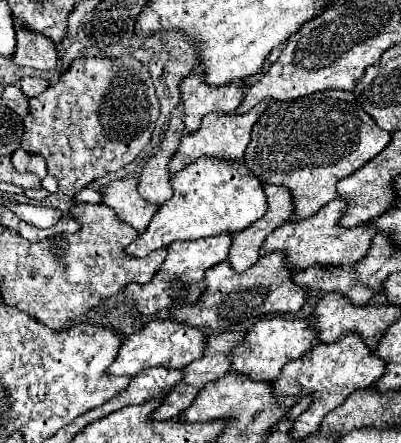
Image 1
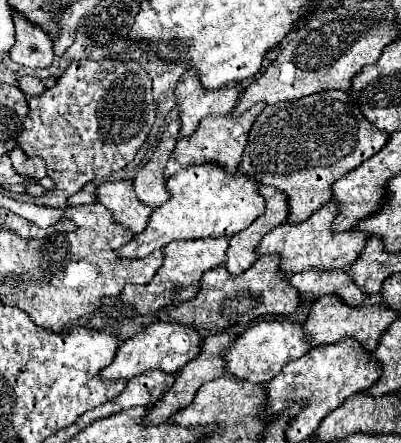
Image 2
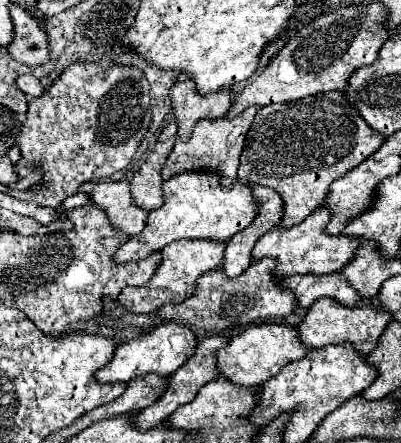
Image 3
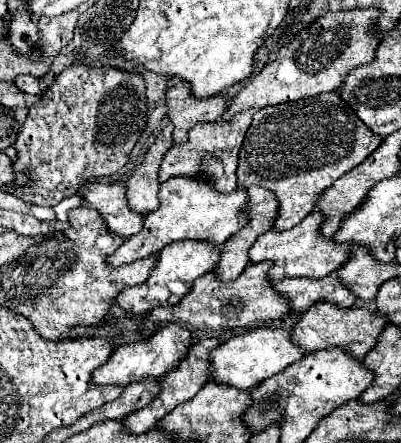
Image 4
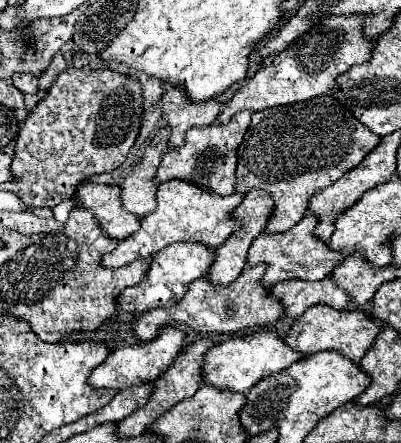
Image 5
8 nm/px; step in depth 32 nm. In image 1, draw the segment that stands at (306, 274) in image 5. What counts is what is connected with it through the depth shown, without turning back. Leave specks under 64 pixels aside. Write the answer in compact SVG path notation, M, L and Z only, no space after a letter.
M344 198L332 200L332 204L324 206L320 212L316 212L312 218L306 220L290 220L288 224L282 224L276 228L262 244L262 254L282 250L286 252L286 264L292 270L304 270L314 264L356 264L362 260L372 246L372 238L376 236L376 228L368 226L354 226L354 228L344 228L340 226L342 214L348 210L348 202Z

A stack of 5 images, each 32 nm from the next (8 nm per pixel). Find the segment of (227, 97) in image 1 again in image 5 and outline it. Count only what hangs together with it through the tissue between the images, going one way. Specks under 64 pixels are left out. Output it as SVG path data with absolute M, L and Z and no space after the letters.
M170 86L162 96L164 106L164 118L172 126L170 136L170 148L178 148L186 140L186 132L192 126L206 126L212 124L218 114L222 112L222 102L218 100L204 100L204 102L192 102L188 100L184 88Z

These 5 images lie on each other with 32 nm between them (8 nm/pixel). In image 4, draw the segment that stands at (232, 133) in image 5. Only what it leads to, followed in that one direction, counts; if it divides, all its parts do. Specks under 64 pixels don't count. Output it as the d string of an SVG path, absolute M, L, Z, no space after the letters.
M248 108L234 116L230 122L216 120L216 122L200 122L196 124L190 134L188 142L174 144L170 152L164 156L160 166L160 182L166 182L172 176L200 176L208 178L220 188L222 192L232 192L236 188L236 168L238 168L238 152L244 142L244 134L250 128L254 108Z

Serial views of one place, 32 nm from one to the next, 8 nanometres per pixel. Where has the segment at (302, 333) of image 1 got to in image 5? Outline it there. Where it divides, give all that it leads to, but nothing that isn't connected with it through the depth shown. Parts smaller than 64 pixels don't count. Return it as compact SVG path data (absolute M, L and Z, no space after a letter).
M258 330L242 338L230 338L214 348L208 350L206 362L204 362L204 384L212 384L218 388L228 388L236 392L248 392L258 380L272 376L276 372L282 372L284 368L292 366L302 358L300 352L290 348L274 330Z

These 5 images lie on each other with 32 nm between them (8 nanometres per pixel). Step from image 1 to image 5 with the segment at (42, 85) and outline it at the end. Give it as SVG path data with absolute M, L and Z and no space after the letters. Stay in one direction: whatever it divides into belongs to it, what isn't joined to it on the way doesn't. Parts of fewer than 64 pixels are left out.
M18 74L16 78L12 78L12 82L24 94L36 94L38 92L38 78L32 74Z

